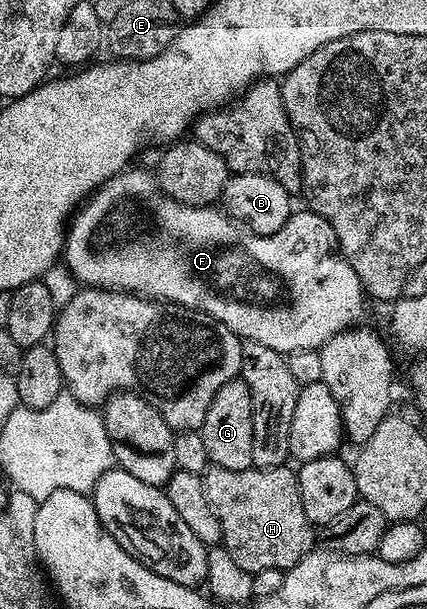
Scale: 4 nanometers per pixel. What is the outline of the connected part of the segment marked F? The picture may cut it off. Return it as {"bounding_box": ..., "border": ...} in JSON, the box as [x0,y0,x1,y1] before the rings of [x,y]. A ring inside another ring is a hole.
{"bounding_box":[64,168,368,354],"border":[[[127,168],[112,176],[105,184],[98,187],[80,209],[73,215],[66,232],[64,243],[64,265],[74,275],[75,280],[86,288],[101,288],[103,290],[121,290],[127,294],[136,294],[140,298],[152,298],[155,302],[175,302],[178,306],[186,306],[189,310],[199,310],[224,324],[237,334],[239,338],[256,344],[268,344],[281,354],[291,354],[297,350],[321,350],[328,340],[332,340],[342,330],[348,330],[363,321],[366,314],[368,295],[362,289],[360,276],[352,272],[352,264],[342,257],[338,241],[334,235],[332,224],[324,220],[324,216],[315,214],[309,208],[291,213],[290,219],[274,234],[255,234],[253,230],[243,228],[241,223],[231,218],[225,209],[213,206],[183,206],[174,198],[167,196],[160,188],[157,177],[146,170]]]}

